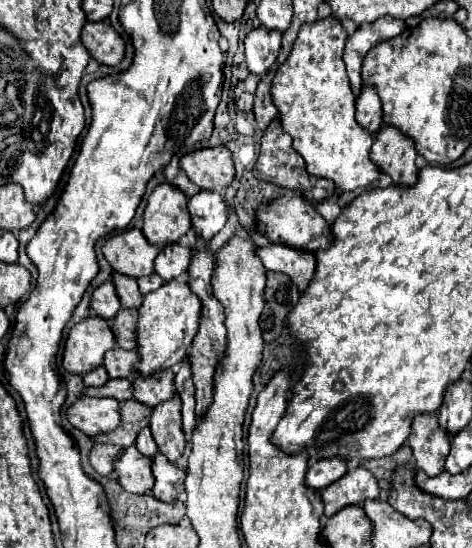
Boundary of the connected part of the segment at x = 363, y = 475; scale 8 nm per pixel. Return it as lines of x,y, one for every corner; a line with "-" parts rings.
358,466
330,484
330,488
324,488
320,494
324,500
324,516
332,516
348,504
362,504
368,498
374,500
380,494
380,488
372,472

